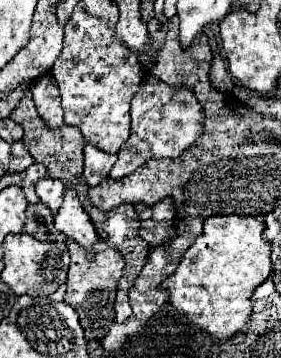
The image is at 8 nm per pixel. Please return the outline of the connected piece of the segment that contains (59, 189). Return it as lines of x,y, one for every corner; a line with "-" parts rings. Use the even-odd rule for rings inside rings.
43,178
43,180
37,182
35,190
37,190
41,202
45,202
45,204
51,208
53,214
55,214
55,212
59,210
59,206
63,204
63,194
65,194
63,182
51,180
51,178

